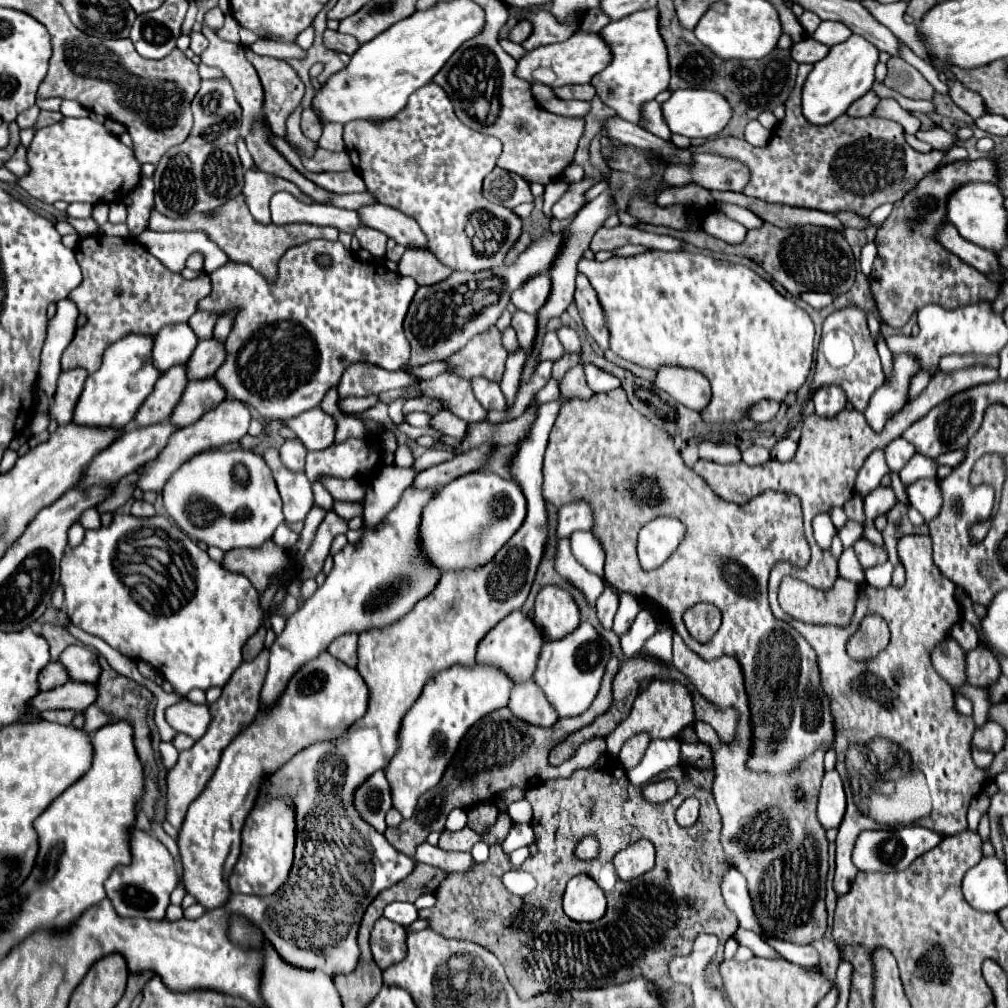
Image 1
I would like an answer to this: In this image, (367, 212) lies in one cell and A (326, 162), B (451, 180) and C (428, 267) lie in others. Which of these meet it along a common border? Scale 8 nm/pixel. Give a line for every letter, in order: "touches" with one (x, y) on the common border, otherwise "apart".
A: apart
B: touches (407, 215)
C: touches (416, 246)

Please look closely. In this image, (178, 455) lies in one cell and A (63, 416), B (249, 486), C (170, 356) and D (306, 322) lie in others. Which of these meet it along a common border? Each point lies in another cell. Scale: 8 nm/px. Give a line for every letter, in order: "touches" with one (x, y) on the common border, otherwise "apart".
A: apart
B: touches (179, 466)
C: apart
D: touches (211, 409)

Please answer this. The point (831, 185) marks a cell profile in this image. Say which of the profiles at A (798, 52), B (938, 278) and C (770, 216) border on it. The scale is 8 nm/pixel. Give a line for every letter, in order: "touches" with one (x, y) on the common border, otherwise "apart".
A: touches (807, 63)
B: touches (915, 184)
C: touches (787, 204)

